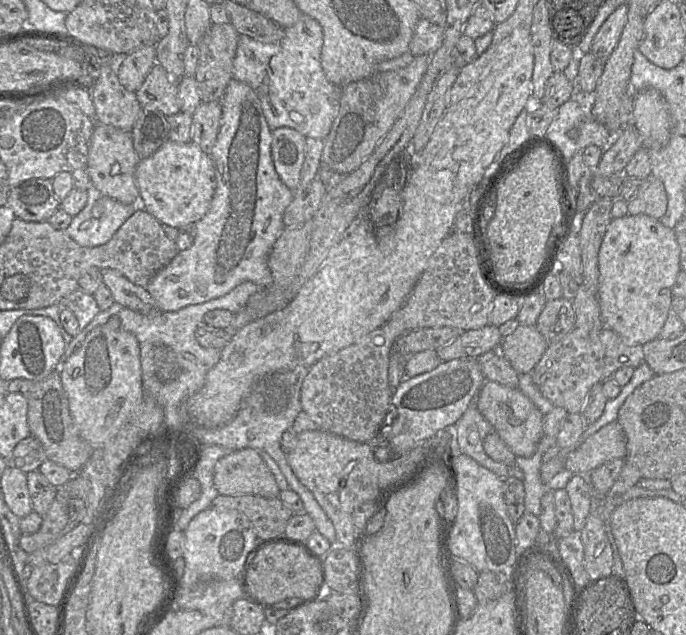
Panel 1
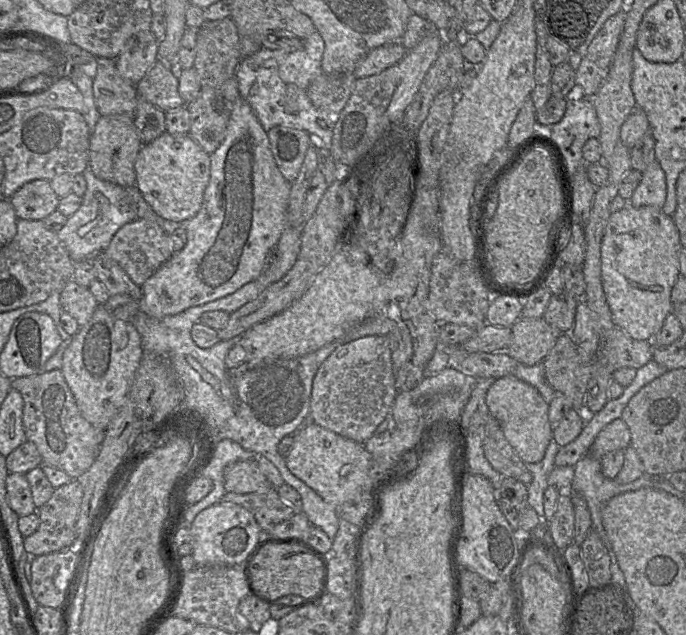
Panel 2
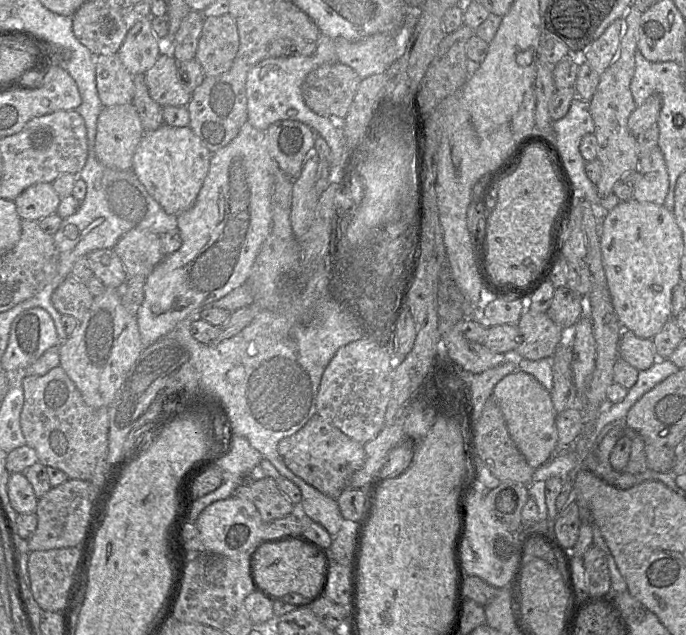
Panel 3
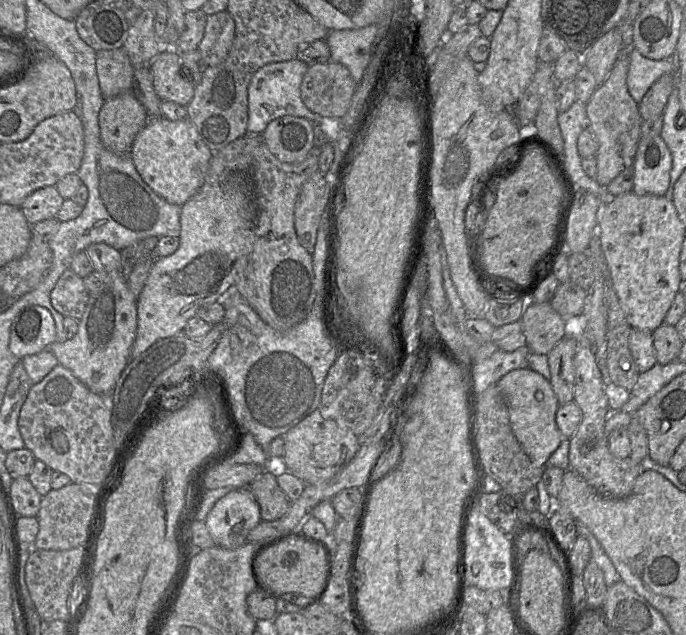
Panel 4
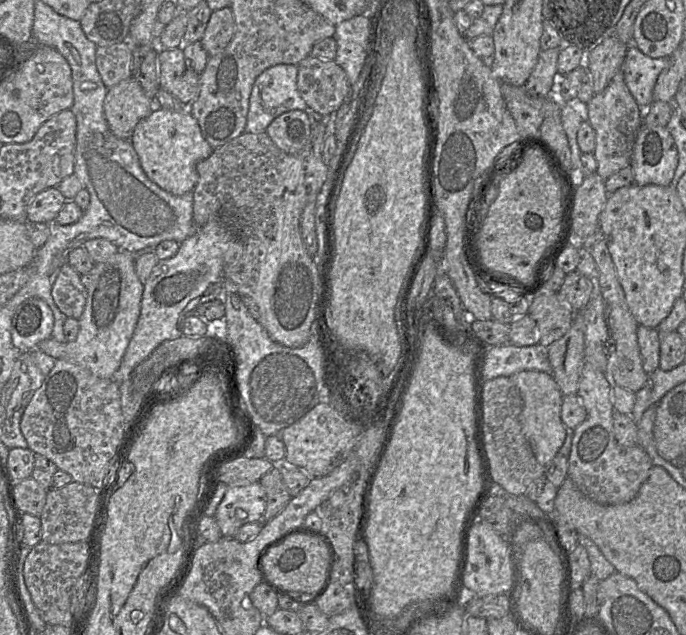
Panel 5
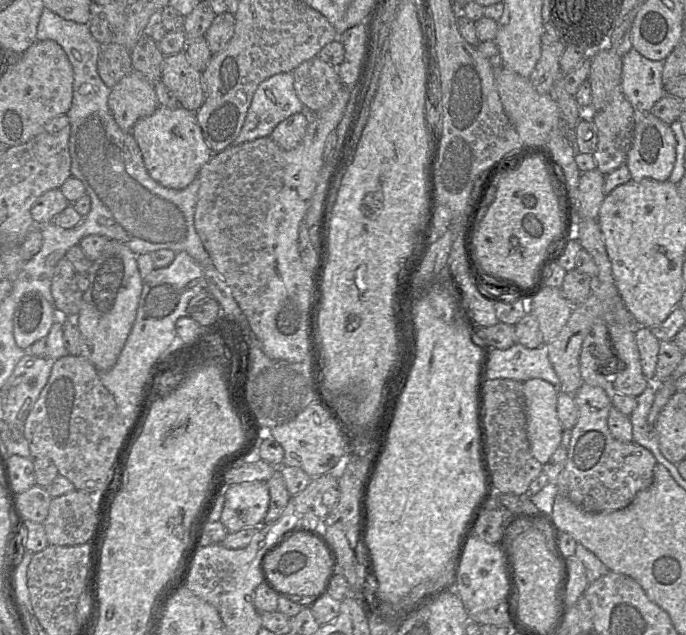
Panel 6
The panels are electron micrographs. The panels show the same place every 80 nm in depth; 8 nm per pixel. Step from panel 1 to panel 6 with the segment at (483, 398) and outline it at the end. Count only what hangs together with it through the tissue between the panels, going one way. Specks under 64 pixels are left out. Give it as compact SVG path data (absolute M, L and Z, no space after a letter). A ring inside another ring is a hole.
M533 378L523 382L523 392L526 398L526 432L533 456L544 465L561 445L563 426L557 413L557 398L559 390L550 382Z

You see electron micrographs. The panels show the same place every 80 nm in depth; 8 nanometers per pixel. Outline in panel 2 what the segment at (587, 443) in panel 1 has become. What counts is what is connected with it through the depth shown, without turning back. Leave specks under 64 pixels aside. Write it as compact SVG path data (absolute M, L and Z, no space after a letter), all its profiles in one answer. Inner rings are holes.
M615 419L607 424L596 436L589 454L601 460L606 454L614 450L625 450L631 444L631 435L626 423Z

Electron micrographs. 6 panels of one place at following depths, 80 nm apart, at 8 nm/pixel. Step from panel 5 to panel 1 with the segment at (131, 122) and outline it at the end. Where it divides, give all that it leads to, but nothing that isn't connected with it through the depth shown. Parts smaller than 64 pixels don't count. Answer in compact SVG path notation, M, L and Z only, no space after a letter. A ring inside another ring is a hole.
M95 123L90 139L86 171L98 191L125 205L138 203L139 189L136 185L135 172L139 162L140 158L133 147L131 132Z

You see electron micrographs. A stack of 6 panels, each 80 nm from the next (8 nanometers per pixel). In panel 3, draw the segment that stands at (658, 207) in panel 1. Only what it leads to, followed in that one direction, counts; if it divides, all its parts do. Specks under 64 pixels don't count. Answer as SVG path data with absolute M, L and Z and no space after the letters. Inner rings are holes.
M658 146L638 160L636 171L640 180L635 186L633 199L639 202L663 204L669 188L669 179L663 154Z

